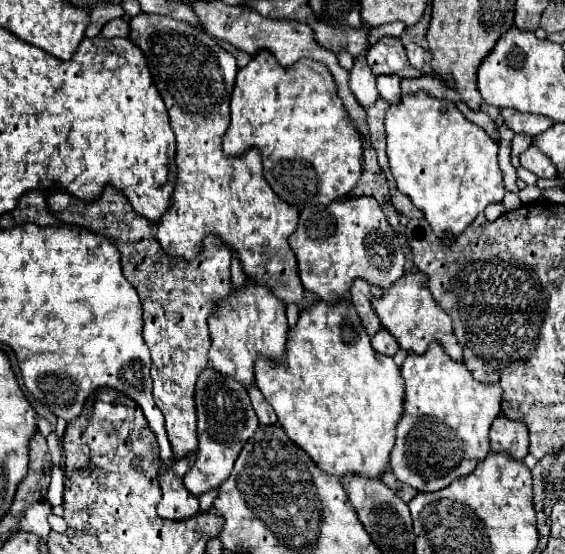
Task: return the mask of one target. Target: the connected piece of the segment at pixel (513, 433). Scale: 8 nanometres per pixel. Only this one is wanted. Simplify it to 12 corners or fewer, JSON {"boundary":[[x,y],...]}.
{"boundary":[[500,415],[490,449],[512,459],[528,455],[528,429]]}

